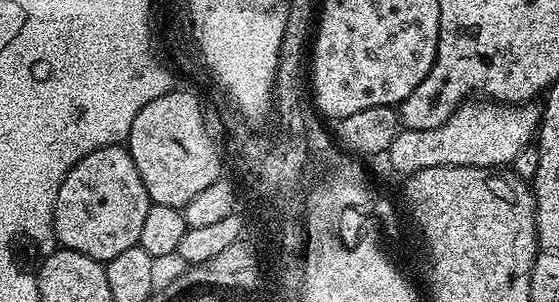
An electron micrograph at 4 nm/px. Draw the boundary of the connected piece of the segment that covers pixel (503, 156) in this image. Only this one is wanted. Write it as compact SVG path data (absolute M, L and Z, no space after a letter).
M489 99L467 100L458 106L448 120L440 127L432 131L416 131L415 129L406 129L399 132L396 139L392 139L388 150L390 165L401 175L415 173L417 169L424 167L444 167L445 165L459 165L460 167L480 167L488 169L491 167L506 167L514 162L516 155L520 150L527 148L531 144L532 134L539 124L540 117L537 112L530 110L529 104L508 105L491 101Z

